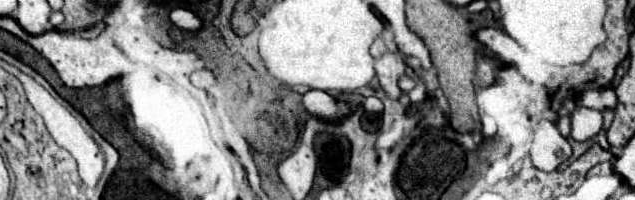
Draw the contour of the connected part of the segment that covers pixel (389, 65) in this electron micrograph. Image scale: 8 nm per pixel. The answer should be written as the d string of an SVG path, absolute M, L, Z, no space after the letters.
M385 55L381 59L377 59L377 65L375 65L375 71L377 71L377 79L379 79L379 85L381 89L385 91L385 95L393 101L397 101L401 97L401 89L399 89L399 73L403 75L403 67L405 65L397 65L395 57L393 55Z

